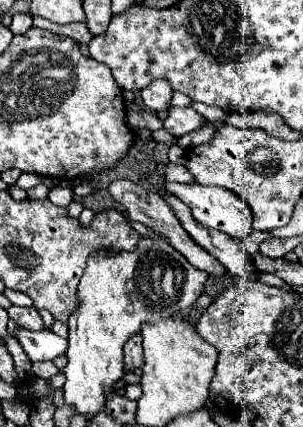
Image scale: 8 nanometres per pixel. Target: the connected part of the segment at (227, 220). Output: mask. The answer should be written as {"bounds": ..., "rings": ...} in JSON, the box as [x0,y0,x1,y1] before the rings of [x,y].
{"bounds":[167,183,253,239],"rings":[[[167,183],[167,189],[171,193],[175,193],[193,213],[195,221],[209,227],[209,229],[217,229],[227,233],[233,239],[247,239],[247,235],[253,231],[253,213],[249,209],[249,205],[245,205],[245,201],[241,201],[241,197],[237,197],[237,193],[231,193],[223,187],[205,187],[199,183],[193,185],[181,185],[181,183]]]}

